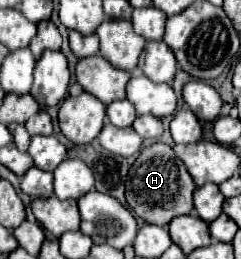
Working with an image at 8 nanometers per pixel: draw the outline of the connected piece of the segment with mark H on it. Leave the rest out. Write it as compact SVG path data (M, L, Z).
M161 141L145 147L141 155L129 169L127 175L127 205L143 221L165 227L177 215L189 215L193 211L193 191L195 183L187 173L183 161L173 153L173 149Z

